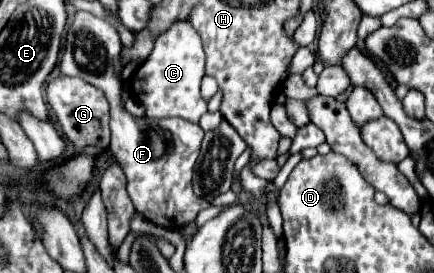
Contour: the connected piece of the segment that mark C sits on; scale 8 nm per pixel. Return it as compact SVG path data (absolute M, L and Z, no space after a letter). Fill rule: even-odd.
M177 20L165 32L155 36L153 52L131 78L131 92L137 102L147 108L149 118L179 116L189 122L199 122L199 118L207 112L207 102L201 98L199 92L203 76L205 52L201 46L201 38L187 20Z

